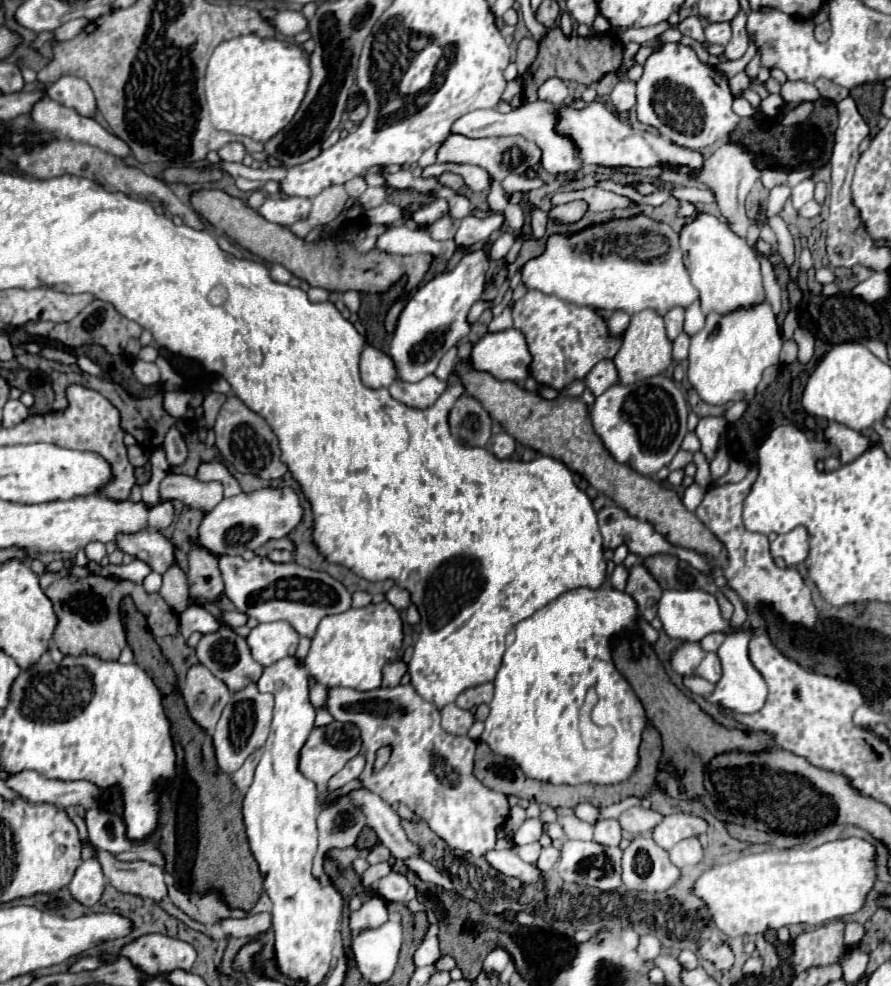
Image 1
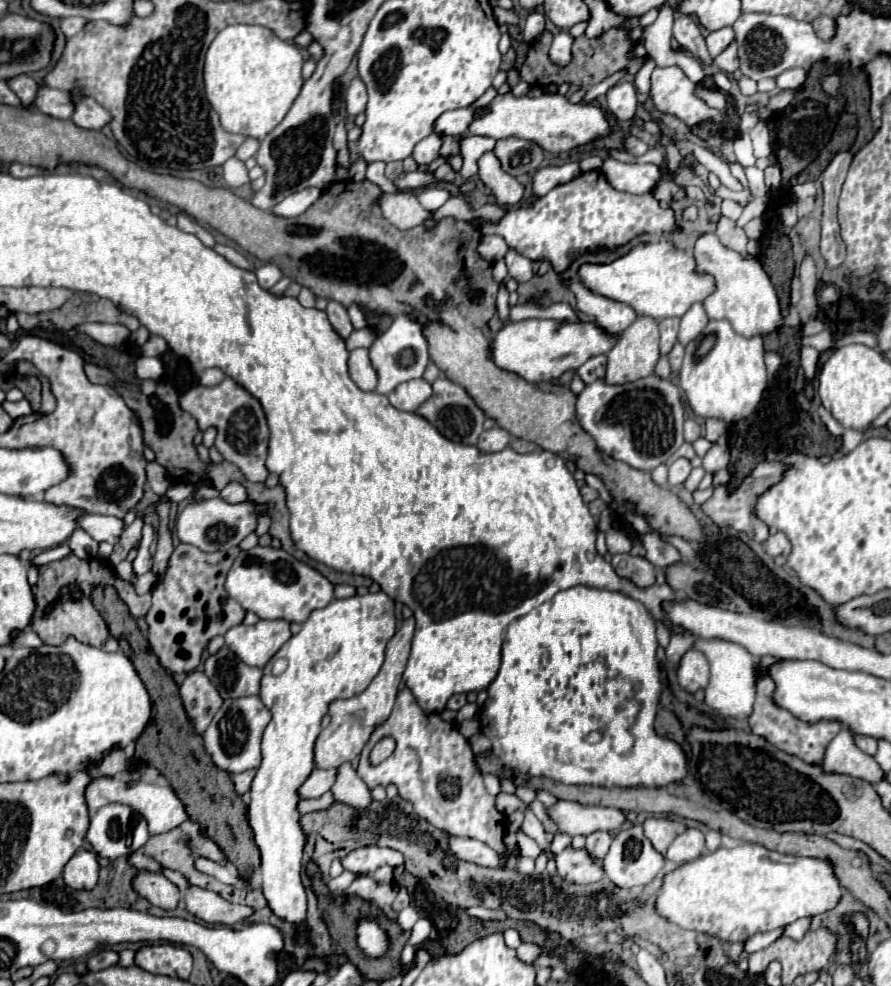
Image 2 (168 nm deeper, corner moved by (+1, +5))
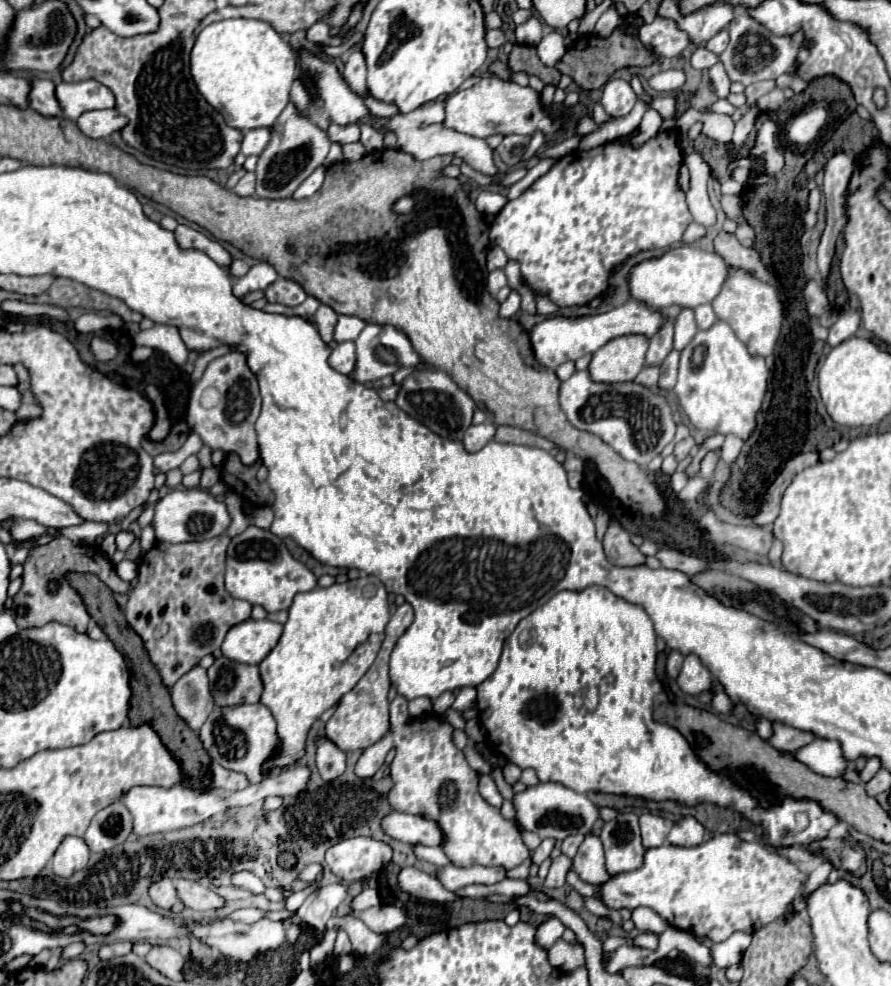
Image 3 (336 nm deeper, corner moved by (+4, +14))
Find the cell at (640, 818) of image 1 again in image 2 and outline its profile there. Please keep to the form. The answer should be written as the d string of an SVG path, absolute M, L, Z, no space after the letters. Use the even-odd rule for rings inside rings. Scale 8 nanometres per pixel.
M558 800L548 814L558 822L562 834L592 834L596 830L614 832L626 822L626 812L614 808L600 808L600 806L582 806L578 802Z

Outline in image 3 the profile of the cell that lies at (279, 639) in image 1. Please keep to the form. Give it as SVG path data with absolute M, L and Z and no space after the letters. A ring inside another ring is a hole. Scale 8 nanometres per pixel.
M249 619L229 629L221 651L231 661L259 665L267 657L267 653L277 645L281 631L283 627L269 619Z

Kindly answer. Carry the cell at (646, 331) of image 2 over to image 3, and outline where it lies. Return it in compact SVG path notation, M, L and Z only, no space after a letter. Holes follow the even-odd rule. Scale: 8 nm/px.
M623 335L597 349L589 363L589 375L595 383L633 381L645 367L649 341L643 335Z

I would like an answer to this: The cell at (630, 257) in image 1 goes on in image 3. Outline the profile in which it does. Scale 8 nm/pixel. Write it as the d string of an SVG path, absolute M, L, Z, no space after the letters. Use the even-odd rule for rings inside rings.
M689 245L671 249L661 259L649 259L631 269L631 295L647 303L649 307L663 309L671 305L697 307L701 303L711 303L723 289L729 265L717 253L707 253Z

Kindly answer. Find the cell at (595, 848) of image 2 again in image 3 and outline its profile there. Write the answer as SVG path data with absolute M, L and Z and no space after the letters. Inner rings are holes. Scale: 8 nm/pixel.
M585 835L585 841L581 843L577 855L573 857L573 869L585 883L599 885L609 879L605 869L603 845L597 835Z

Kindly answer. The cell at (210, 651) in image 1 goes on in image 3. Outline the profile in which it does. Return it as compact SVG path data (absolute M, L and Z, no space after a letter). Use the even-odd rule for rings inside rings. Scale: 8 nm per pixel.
M219 657L209 667L211 695L217 707L239 705L239 703L259 703L263 693L263 683L259 677L259 667L241 665L231 659Z

